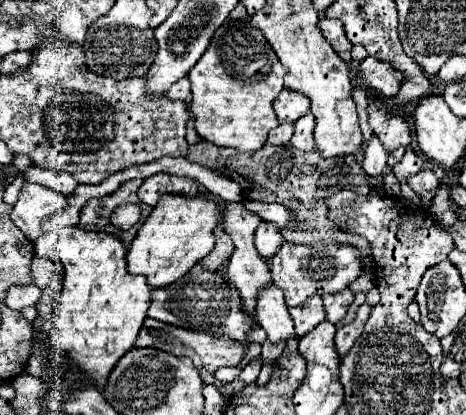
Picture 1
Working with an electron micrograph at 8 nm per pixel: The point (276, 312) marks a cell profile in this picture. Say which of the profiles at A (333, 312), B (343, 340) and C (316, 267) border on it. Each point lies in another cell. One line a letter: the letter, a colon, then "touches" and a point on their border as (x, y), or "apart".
A: apart
B: apart
C: touches (282, 292)

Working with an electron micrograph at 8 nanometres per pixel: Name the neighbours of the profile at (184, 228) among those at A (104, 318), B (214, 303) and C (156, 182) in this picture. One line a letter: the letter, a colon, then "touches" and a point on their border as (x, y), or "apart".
A: touches (135, 274)
B: touches (176, 279)
C: touches (176, 194)

